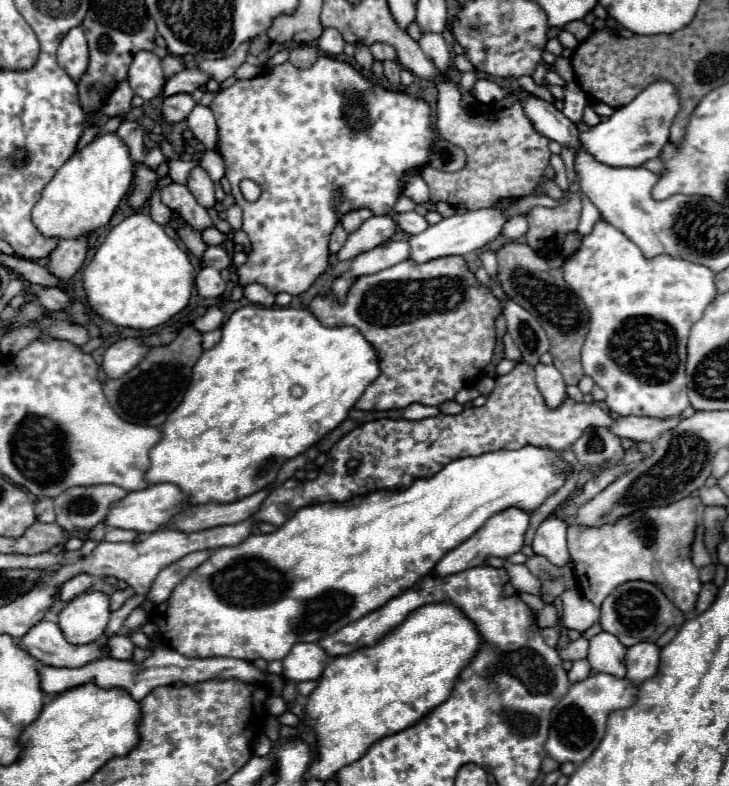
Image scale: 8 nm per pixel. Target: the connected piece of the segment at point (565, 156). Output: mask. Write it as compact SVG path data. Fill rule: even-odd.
M563 147L563 149L561 149L561 159L565 161L569 181L571 181L571 183L575 183L575 177L573 177L573 161L575 161L575 153L571 151L571 147Z

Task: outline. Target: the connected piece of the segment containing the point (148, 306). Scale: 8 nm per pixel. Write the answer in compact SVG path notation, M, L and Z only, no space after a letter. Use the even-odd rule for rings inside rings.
M137 211L107 233L91 263L83 269L83 285L87 291L89 307L103 319L119 327L153 331L159 325L171 321L187 307L193 291L193 265L189 261L189 255L183 249L179 249L179 245L165 233L165 229L159 223L151 219L149 213Z

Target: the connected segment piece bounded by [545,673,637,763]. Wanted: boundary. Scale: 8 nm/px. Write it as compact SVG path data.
M597 673L569 687L567 695L555 705L551 713L551 729L545 741L545 751L557 763L583 763L599 745L605 733L605 721L611 711L627 709L635 703L637 687L627 679L617 679L613 675Z

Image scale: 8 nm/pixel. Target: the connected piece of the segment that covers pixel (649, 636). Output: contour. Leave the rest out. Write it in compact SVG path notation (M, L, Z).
M629 581L619 585L601 605L601 629L617 635L617 639L627 647L633 647L641 641L655 641L663 633L663 625L669 629L683 623L685 615L679 615L677 607L655 585L645 581Z

